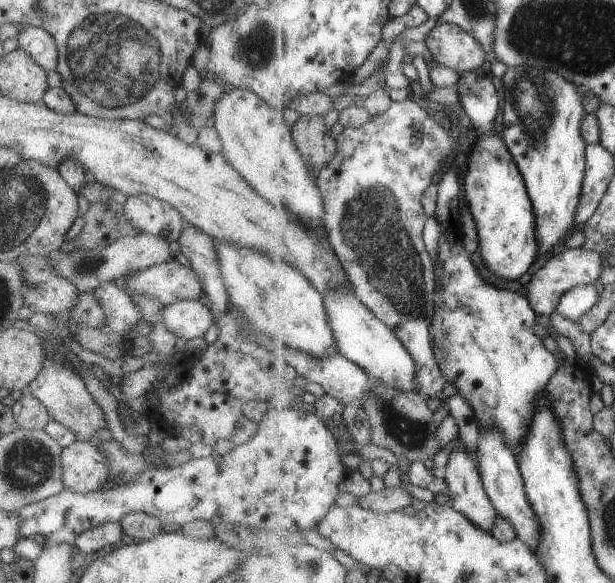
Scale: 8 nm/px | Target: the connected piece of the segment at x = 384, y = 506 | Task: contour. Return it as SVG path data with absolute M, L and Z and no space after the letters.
M401 483L397 487L387 488L384 487L380 492L369 493L365 495L363 498L360 497L360 507L364 509L369 509L372 511L377 511L378 513L390 513L393 511L402 511L407 506L412 504L412 501L416 500L412 498L412 494L410 492L406 492L404 490L404 485Z

